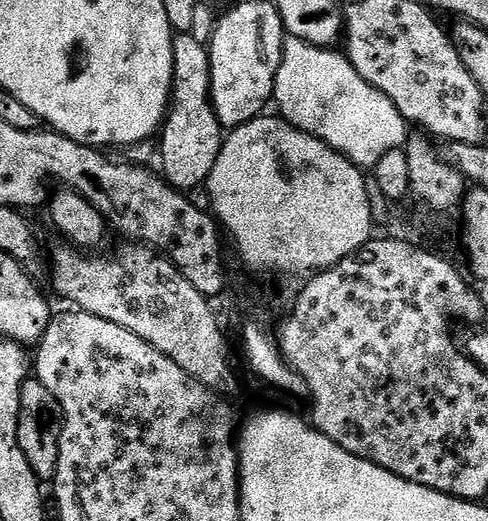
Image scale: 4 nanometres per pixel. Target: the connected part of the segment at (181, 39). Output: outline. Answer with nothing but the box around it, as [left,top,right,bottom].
[162,31,225,191]

